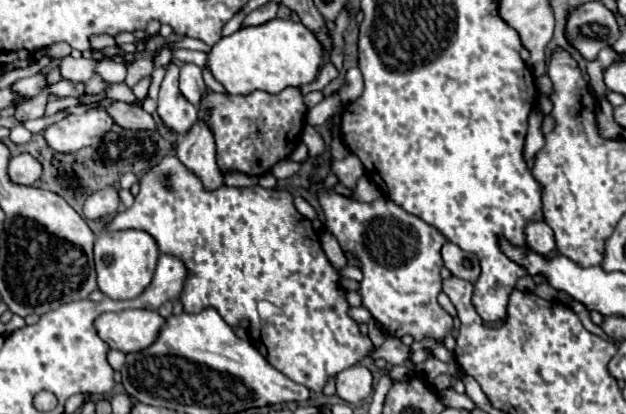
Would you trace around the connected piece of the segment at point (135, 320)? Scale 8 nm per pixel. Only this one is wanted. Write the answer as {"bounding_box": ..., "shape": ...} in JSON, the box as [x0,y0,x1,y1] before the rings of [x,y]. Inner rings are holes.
{"bounding_box":[96,310,166,354],"shape":[[[152,310],[108,312],[96,318],[100,338],[108,342],[110,348],[124,354],[140,352],[152,346],[164,324],[166,320]]]}

